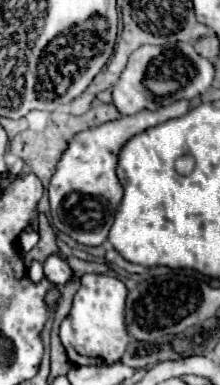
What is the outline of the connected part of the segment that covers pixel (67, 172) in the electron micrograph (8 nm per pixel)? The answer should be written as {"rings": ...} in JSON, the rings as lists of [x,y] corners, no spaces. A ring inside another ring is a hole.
{"rings":[[[188,100],[174,102],[170,106],[162,106],[158,110],[142,110],[134,116],[122,116],[118,120],[108,120],[94,128],[82,130],[68,140],[66,150],[56,162],[56,170],[52,174],[48,186],[50,200],[50,222],[56,230],[68,234],[72,240],[86,246],[100,246],[110,232],[114,222],[114,210],[118,206],[118,198],[122,198],[122,186],[114,174],[114,166],[118,162],[118,150],[142,130],[150,126],[158,126],[158,122],[166,122],[170,118],[178,118],[186,114]]]}

